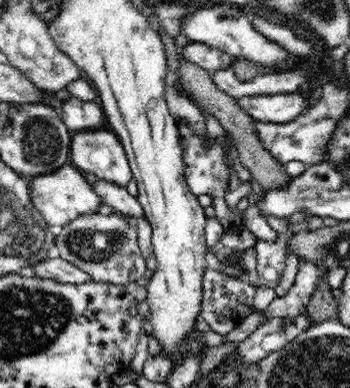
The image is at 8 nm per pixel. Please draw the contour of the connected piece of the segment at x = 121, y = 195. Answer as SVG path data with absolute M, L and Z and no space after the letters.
M99 179L92 188L106 205L116 209L117 214L133 221L143 216L144 209L140 206L140 201L138 201L138 198L131 196L125 187Z

